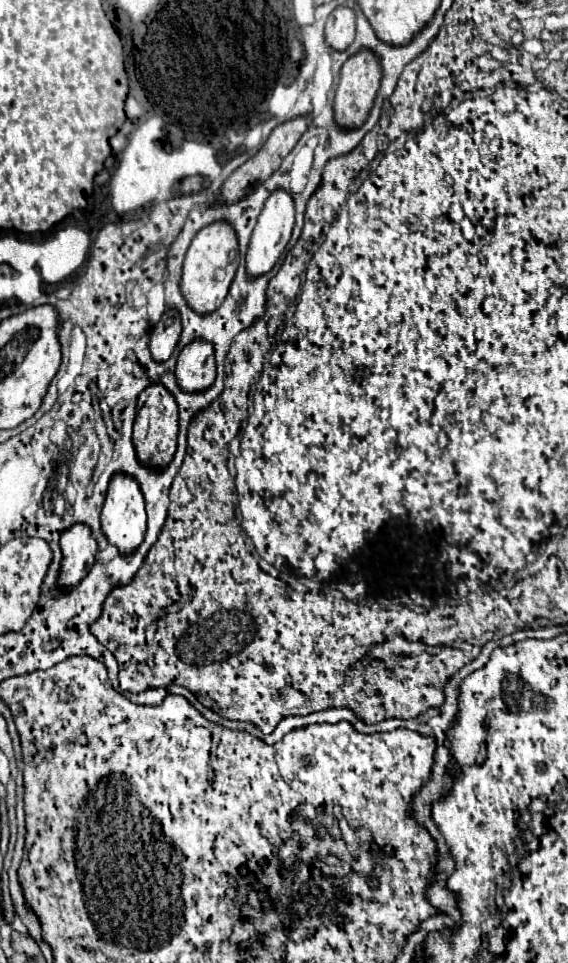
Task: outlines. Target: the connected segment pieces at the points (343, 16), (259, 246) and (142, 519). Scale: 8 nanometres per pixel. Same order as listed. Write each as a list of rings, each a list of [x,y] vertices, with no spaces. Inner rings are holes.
[[[349,4],[337,6],[327,24],[325,24],[325,40],[335,50],[345,50],[355,38],[355,12]]]
[[[277,188],[267,198],[267,202],[265,202],[261,214],[259,214],[257,226],[253,230],[253,236],[251,236],[251,244],[249,244],[249,252],[247,252],[247,272],[249,272],[249,276],[253,276],[253,278],[261,276],[275,266],[277,258],[281,256],[281,252],[285,250],[285,246],[291,238],[293,226],[295,226],[295,198],[287,190]]]
[[[117,472],[113,474],[111,482],[109,482],[109,490],[107,490],[107,500],[103,504],[103,512],[101,512],[101,522],[103,522],[103,532],[107,534],[107,540],[119,548],[121,554],[129,554],[131,550],[135,550],[139,546],[139,542],[143,542],[143,534],[147,528],[147,512],[145,512],[145,496],[141,492],[139,482],[125,474],[125,472]]]

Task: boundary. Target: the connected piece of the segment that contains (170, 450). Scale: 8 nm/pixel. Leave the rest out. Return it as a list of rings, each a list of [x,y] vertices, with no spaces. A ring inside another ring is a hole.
[[[153,382],[139,394],[137,418],[135,418],[135,426],[133,426],[133,442],[135,442],[135,450],[139,454],[139,460],[143,464],[165,466],[167,462],[171,462],[175,448],[177,448],[177,430],[179,430],[177,418],[179,418],[177,402],[163,384]]]

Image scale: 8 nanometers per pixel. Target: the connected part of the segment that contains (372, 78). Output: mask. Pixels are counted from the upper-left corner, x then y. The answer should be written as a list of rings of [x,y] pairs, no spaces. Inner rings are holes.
[[[363,48],[357,54],[353,54],[351,58],[347,58],[347,62],[341,68],[341,78],[339,78],[339,86],[335,92],[335,116],[337,122],[343,126],[361,126],[375,102],[375,96],[379,92],[381,86],[381,78],[383,78],[383,70],[381,70],[381,60],[379,56],[369,50]]]

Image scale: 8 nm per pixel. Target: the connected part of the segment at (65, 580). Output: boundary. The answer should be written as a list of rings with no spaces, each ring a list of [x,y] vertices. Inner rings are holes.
[[[73,524],[61,534],[63,566],[59,572],[59,584],[63,588],[75,586],[79,578],[87,576],[95,564],[97,540],[87,524]]]

